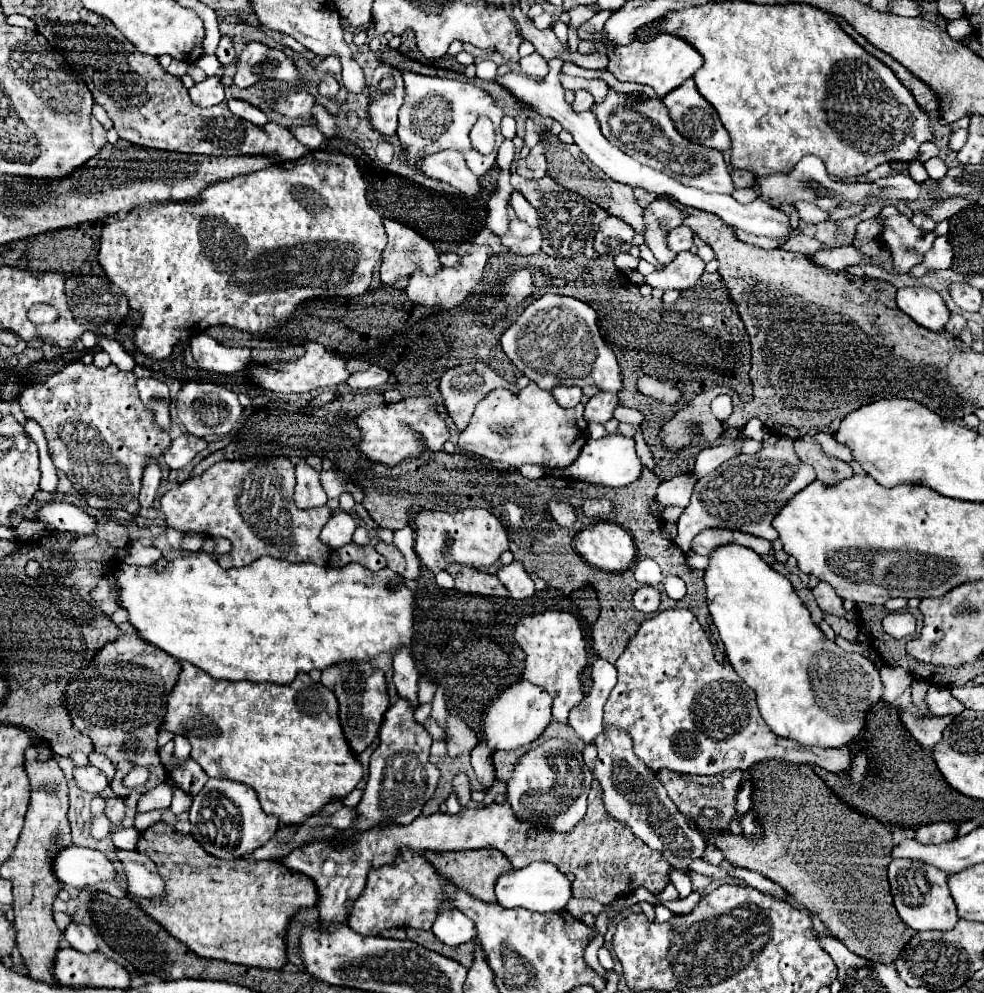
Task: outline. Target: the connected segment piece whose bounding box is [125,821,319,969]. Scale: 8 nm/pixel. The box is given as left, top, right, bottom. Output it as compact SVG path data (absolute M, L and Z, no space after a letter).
M163 821L151 825L141 833L137 851L147 855L157 865L157 871L165 881L165 895L161 899L153 901L143 899L141 902L126 889L126 896L137 903L143 911L149 911L149 915L157 923L161 923L173 937L185 943L191 951L195 951L197 955L205 955L209 959L221 959L261 969L283 969L289 963L285 943L289 923L301 909L311 909L317 907L319 903L319 891L311 877L299 871L291 871L277 861L255 863L251 859L235 859L235 861L217 859L209 855L193 839L191 833L175 831Z

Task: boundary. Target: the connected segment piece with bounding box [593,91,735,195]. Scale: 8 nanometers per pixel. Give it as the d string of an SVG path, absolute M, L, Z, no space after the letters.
M609 91L607 99L601 105L595 105L593 111L599 119L601 133L615 147L619 147L639 163L663 171L687 187L697 187L707 193L731 195L735 191L723 153L681 137L681 133L675 129L669 117L669 109L665 107L663 99L641 97L639 101L633 101L629 95Z

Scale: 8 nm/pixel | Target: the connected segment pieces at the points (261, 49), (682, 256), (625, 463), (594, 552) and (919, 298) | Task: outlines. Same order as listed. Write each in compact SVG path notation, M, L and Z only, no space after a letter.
M251 41L239 55L233 81L237 87L245 89L263 79L279 79L297 87L303 85L303 73L297 69L291 57L259 41Z
M685 251L685 253L679 253L665 269L647 275L645 283L659 289L683 291L693 287L701 279L703 271L705 271L705 261L699 255Z
M605 435L603 439L589 439L579 457L563 467L563 475L565 477L573 477L573 479L579 479L579 481L585 481L585 483L593 483L593 485L605 485L605 487L623 487L623 485L629 485L633 483L639 473L641 473L643 465L635 453L635 441L633 439L627 439L623 435Z
M595 521L575 537L577 553L597 569L625 571L637 557L637 547L627 529L609 521Z
M903 287L897 291L897 307L907 313L915 323L941 331L949 319L949 309L941 295L929 287Z

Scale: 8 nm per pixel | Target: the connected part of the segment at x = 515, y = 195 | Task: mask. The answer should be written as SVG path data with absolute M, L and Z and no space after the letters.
M513 191L511 193L511 207L515 209L515 213L517 213L517 217L521 219L521 221L525 221L525 223L529 223L529 225L533 225L533 227L539 227L539 217L537 217L537 211L531 207L531 203L519 193L519 191Z

